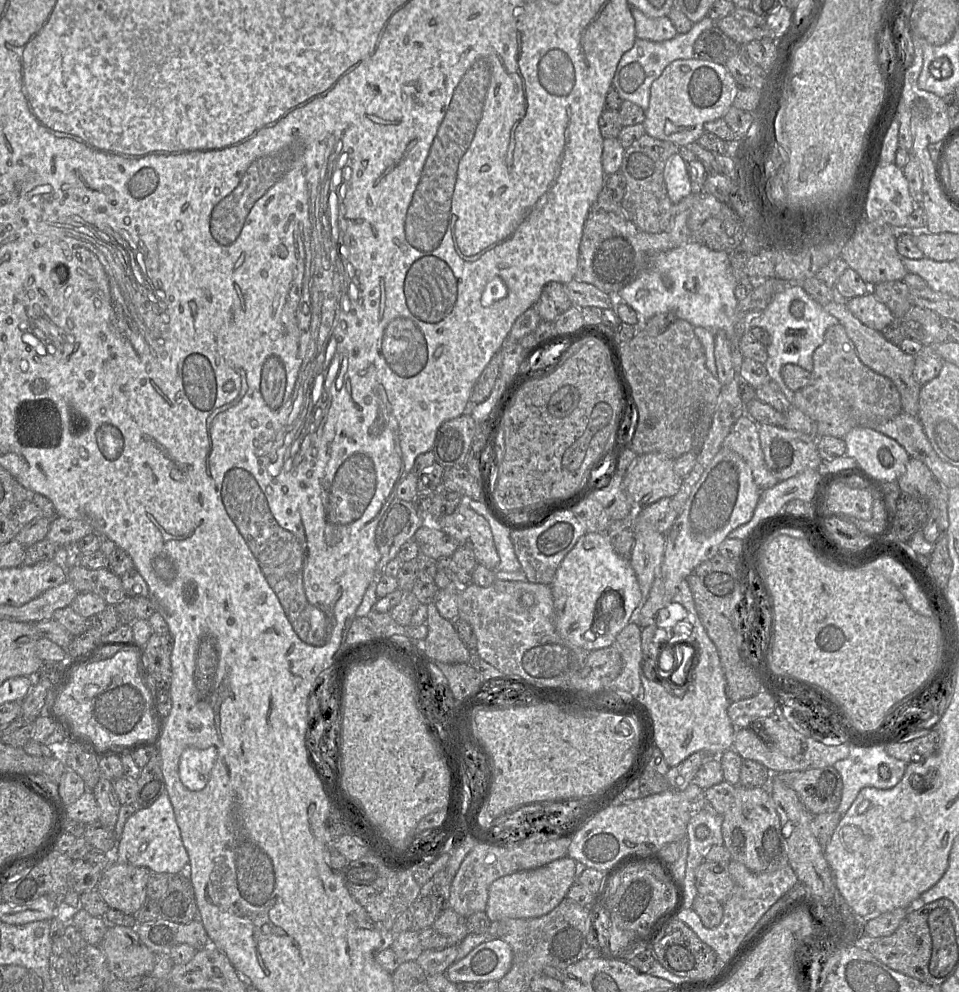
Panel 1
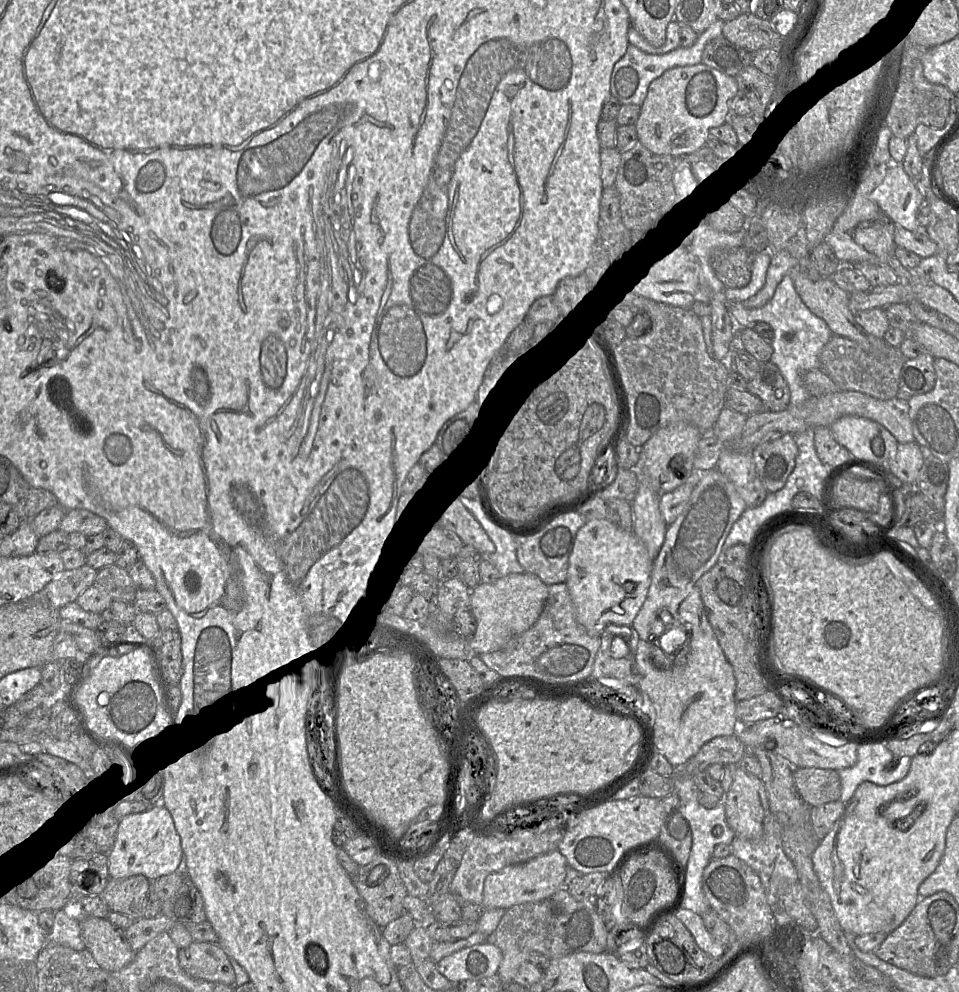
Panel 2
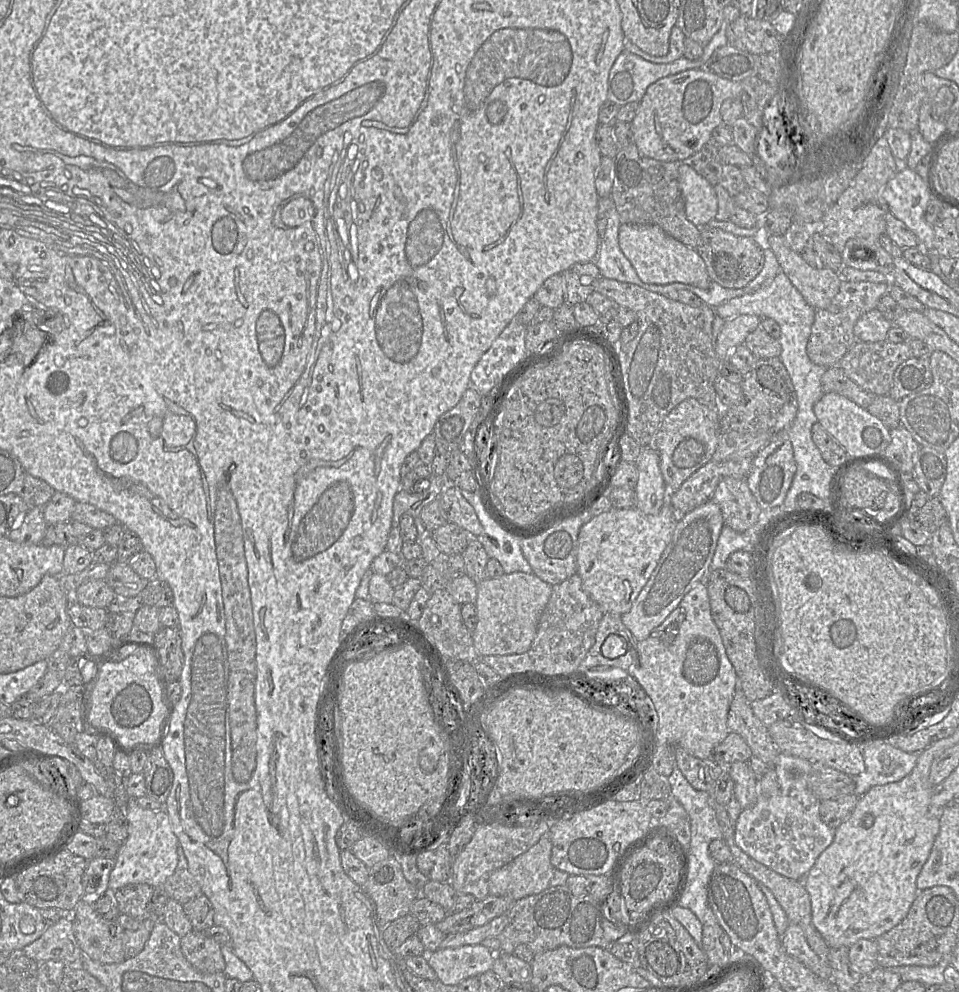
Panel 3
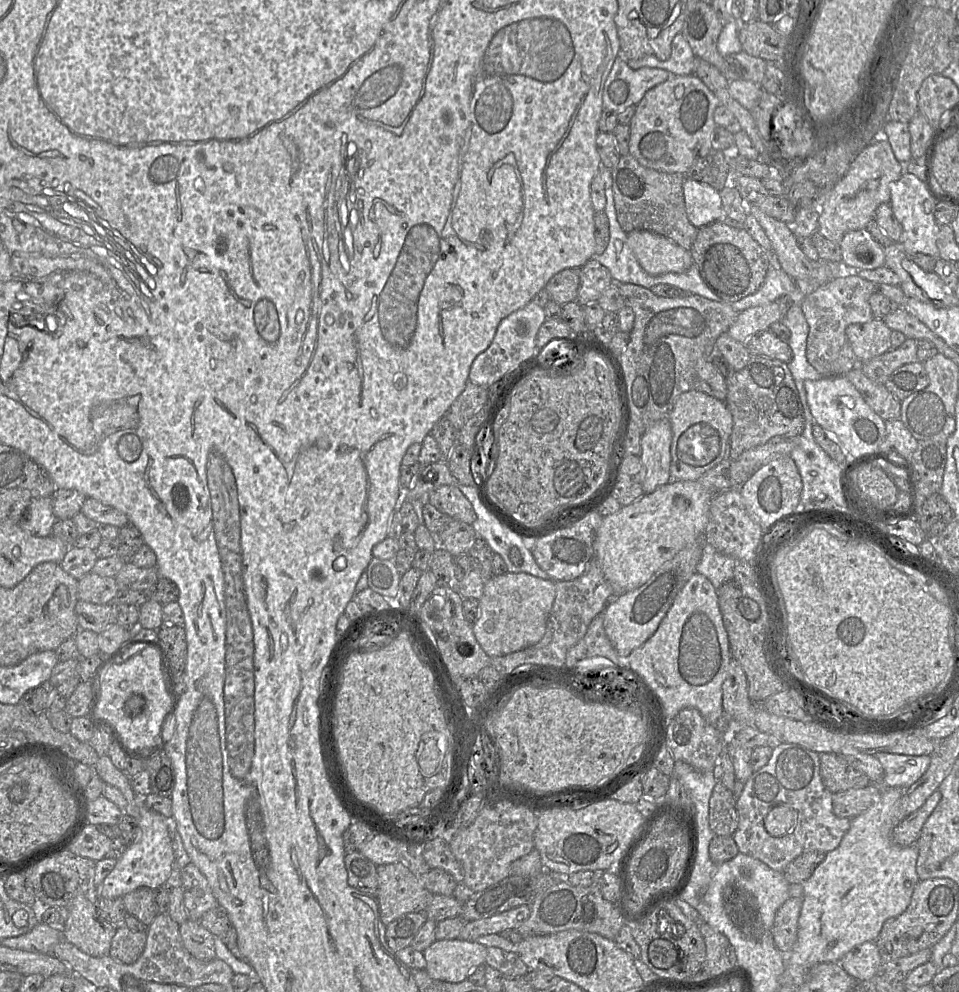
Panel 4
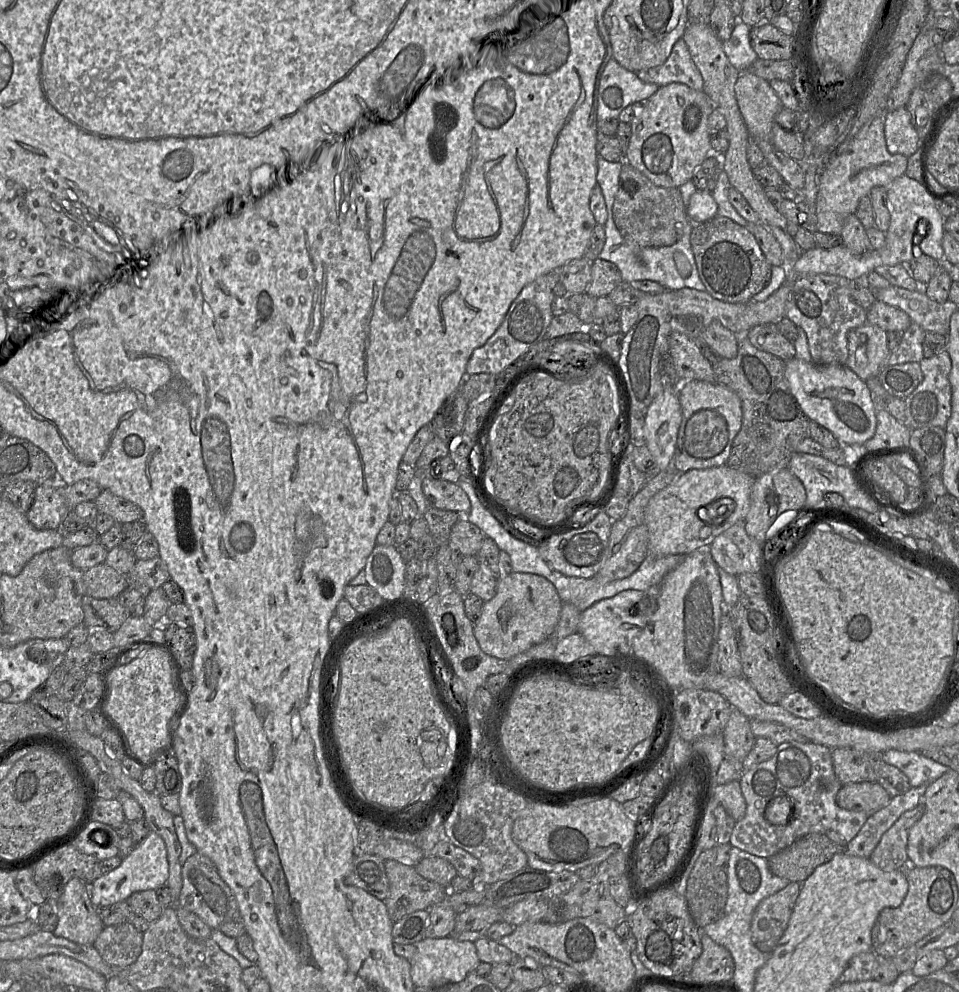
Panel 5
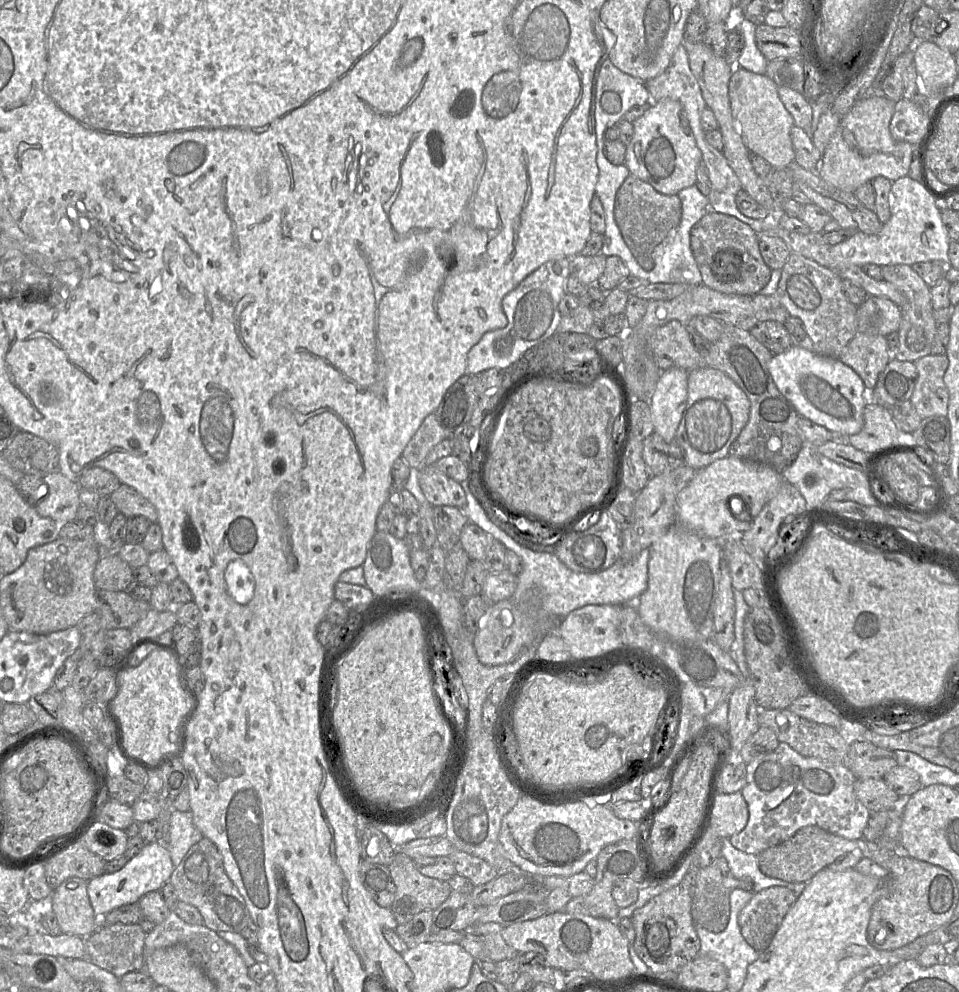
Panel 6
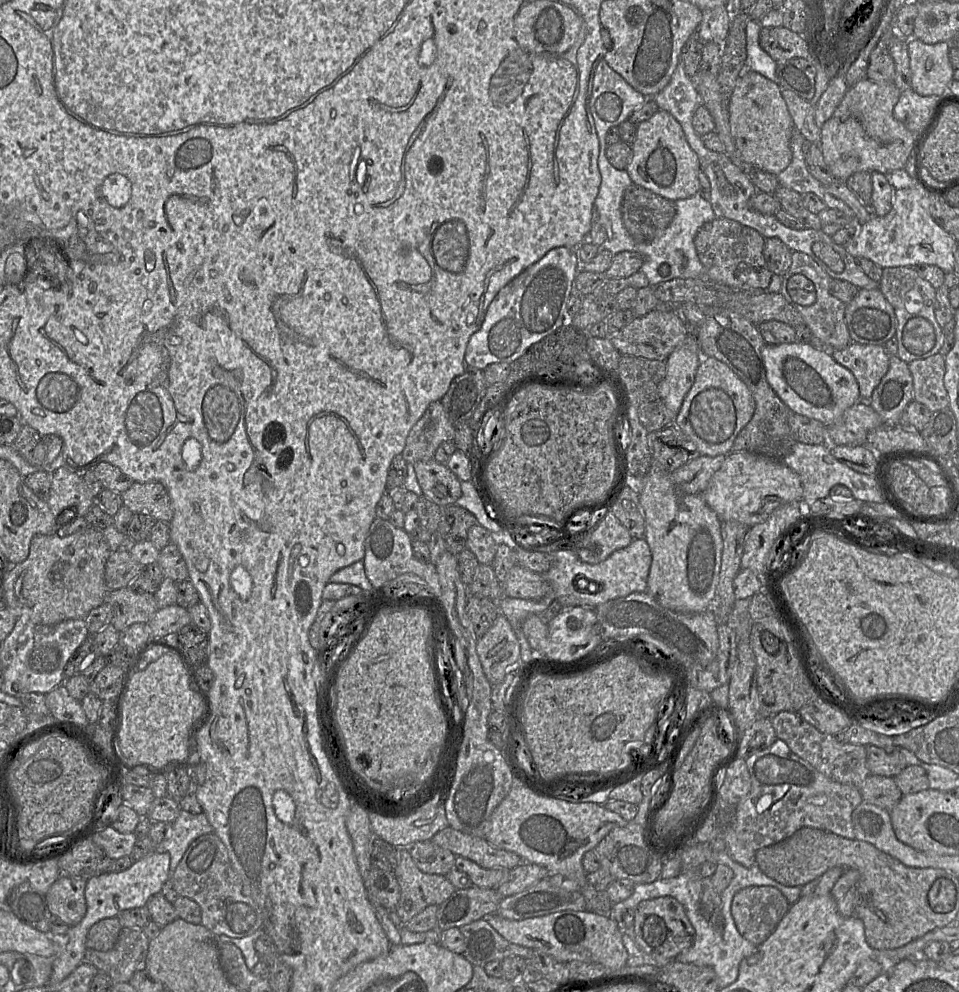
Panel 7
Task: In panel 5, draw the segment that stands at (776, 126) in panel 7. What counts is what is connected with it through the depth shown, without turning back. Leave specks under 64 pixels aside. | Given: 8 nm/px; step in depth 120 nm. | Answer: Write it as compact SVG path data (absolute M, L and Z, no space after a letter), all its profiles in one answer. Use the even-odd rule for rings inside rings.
M741 72L734 91L738 108L752 140L771 142L775 117L783 105L770 82L750 72Z

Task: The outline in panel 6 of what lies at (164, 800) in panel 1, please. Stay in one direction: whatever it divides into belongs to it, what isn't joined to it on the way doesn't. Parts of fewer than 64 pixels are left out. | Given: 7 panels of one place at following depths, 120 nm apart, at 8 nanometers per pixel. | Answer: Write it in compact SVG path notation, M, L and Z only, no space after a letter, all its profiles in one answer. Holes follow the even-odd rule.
M162 842L147 843L124 867L114 873L104 873L87 882L87 892L96 917L126 904L138 903L146 893L160 891L169 882L174 865L170 852Z

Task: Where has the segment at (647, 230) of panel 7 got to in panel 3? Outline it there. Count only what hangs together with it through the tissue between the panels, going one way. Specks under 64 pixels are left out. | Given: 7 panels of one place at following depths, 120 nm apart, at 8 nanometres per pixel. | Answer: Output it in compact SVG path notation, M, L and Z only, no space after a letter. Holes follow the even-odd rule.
M631 143L619 150L614 158L615 174L611 190L621 224L656 225L684 245L696 249L700 244L701 228L691 223L685 214L679 185L681 161L665 162L643 156Z

